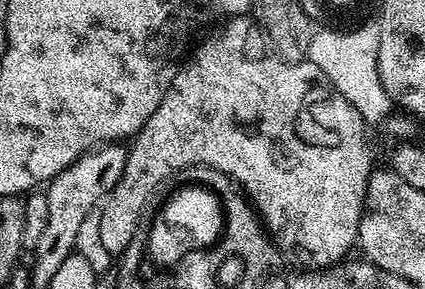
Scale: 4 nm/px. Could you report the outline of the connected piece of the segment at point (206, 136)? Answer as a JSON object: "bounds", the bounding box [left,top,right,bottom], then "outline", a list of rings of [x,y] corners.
{"bounds":[97,18,372,269],"outline":[[[227,18],[219,26],[223,27],[211,39],[206,39],[199,47],[197,44],[193,48],[189,58],[175,70],[174,78],[170,80],[170,85],[166,88],[166,94],[162,96],[156,113],[152,113],[152,117],[148,117],[148,121],[139,129],[138,134],[133,136],[126,152],[124,173],[101,204],[100,212],[102,211],[102,215],[97,216],[100,225],[100,242],[104,245],[104,249],[108,249],[108,253],[112,257],[122,257],[130,243],[135,242],[136,235],[134,234],[138,231],[138,222],[142,219],[142,210],[145,209],[150,194],[165,179],[172,178],[177,171],[182,171],[185,167],[191,167],[191,169],[211,167],[234,180],[235,184],[248,196],[249,202],[256,208],[265,230],[272,236],[281,257],[283,255],[284,258],[291,259],[298,266],[295,268],[329,269],[335,264],[342,263],[350,255],[348,253],[353,247],[355,250],[358,243],[362,211],[366,208],[366,190],[372,172],[370,139],[366,136],[368,125],[362,120],[360,113],[356,113],[353,105],[327,81],[324,73],[320,73],[316,64],[309,61],[305,63],[285,63],[280,56],[274,54],[274,48],[270,46],[270,38],[267,37],[266,30],[262,27],[261,22],[257,18],[250,18]]]}

